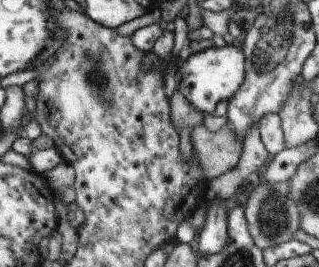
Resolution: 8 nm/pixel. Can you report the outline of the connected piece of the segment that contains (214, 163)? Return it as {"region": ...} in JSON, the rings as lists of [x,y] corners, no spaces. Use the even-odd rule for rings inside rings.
{"region":[[[224,125],[217,132],[210,132],[204,126],[195,126],[191,131],[194,155],[199,156],[204,179],[210,181],[236,167],[241,157],[244,138],[237,138]]]}

